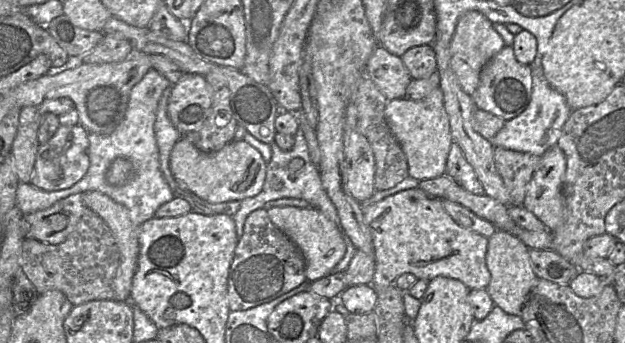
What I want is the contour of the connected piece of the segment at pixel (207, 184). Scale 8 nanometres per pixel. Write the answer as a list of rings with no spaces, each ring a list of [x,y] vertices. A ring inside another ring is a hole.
[[[182,136],[171,150],[169,167],[173,176],[201,199],[209,203],[224,203],[259,194],[265,183],[267,164],[259,151],[245,140],[234,139],[219,151],[204,153]]]

